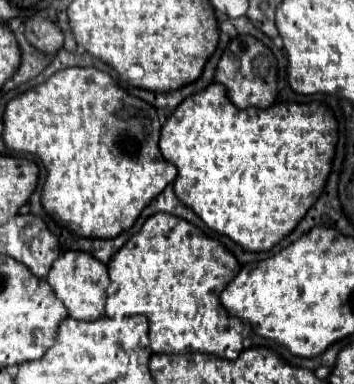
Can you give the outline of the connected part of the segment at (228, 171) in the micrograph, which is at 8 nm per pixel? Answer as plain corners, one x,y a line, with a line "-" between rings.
213,82
175,108
161,128
159,148
163,158
177,168
177,178
173,182
175,196
211,230
229,236
247,252
263,252
289,234
323,192
337,139
336,119
331,110
319,102
277,102
265,110
241,110
229,102
223,86

